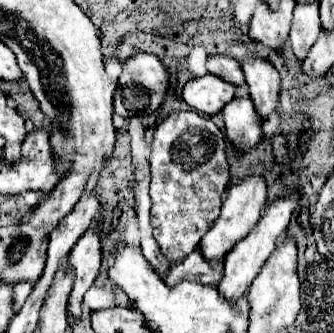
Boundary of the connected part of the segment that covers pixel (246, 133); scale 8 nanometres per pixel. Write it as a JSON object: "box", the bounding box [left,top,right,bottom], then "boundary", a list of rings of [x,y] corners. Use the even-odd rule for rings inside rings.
{"box":[224,96,262,150],"boundary":[[[250,96],[234,98],[232,104],[226,104],[224,110],[226,134],[238,150],[248,150],[262,140],[262,118],[254,110]]]}

